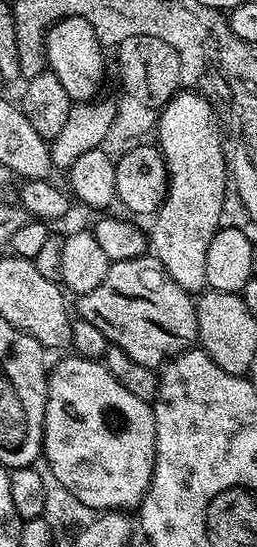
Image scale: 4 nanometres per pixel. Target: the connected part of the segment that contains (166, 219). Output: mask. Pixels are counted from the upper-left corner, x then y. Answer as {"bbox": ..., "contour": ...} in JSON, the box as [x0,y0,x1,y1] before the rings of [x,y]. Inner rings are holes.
{"bbox":[150,92,228,292],"contour":[[[178,92],[159,111],[154,134],[160,137],[158,145],[168,169],[168,191],[164,203],[151,219],[150,250],[162,268],[170,272],[170,280],[174,280],[174,284],[189,292],[200,292],[208,284],[206,248],[210,248],[210,240],[214,240],[216,231],[221,229],[220,217],[224,207],[224,193],[228,187],[228,165],[224,159],[224,144],[214,107],[202,94]]]}

